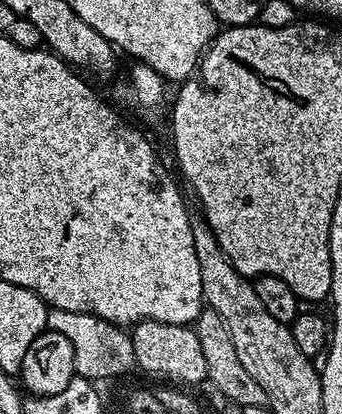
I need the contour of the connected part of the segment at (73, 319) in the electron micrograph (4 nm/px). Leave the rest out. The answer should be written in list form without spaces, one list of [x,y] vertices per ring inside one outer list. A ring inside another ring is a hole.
[[[51,310],[46,316],[46,325],[49,330],[64,333],[64,337],[72,341],[75,376],[99,381],[98,379],[114,379],[117,375],[126,375],[130,370],[135,370],[130,331],[119,324],[98,319],[90,313]]]

